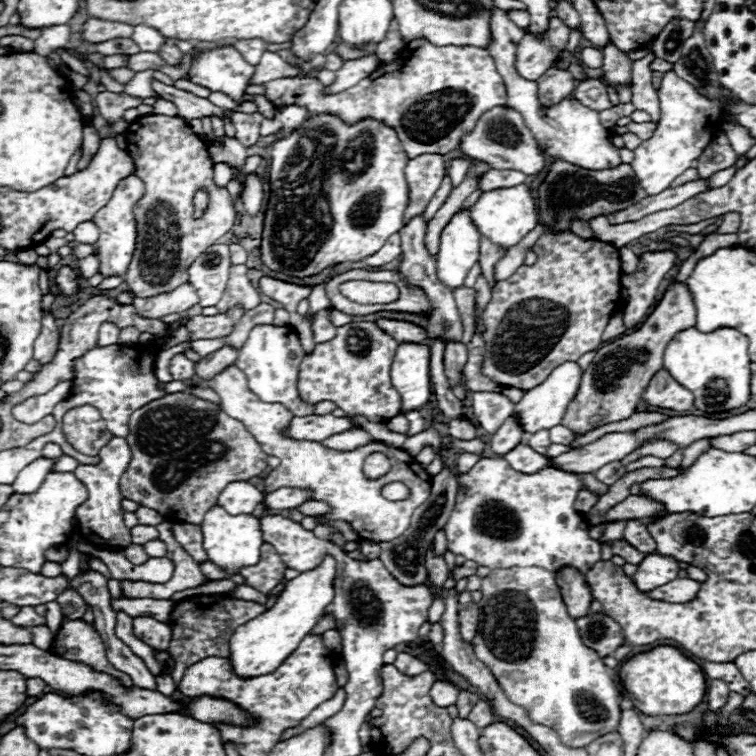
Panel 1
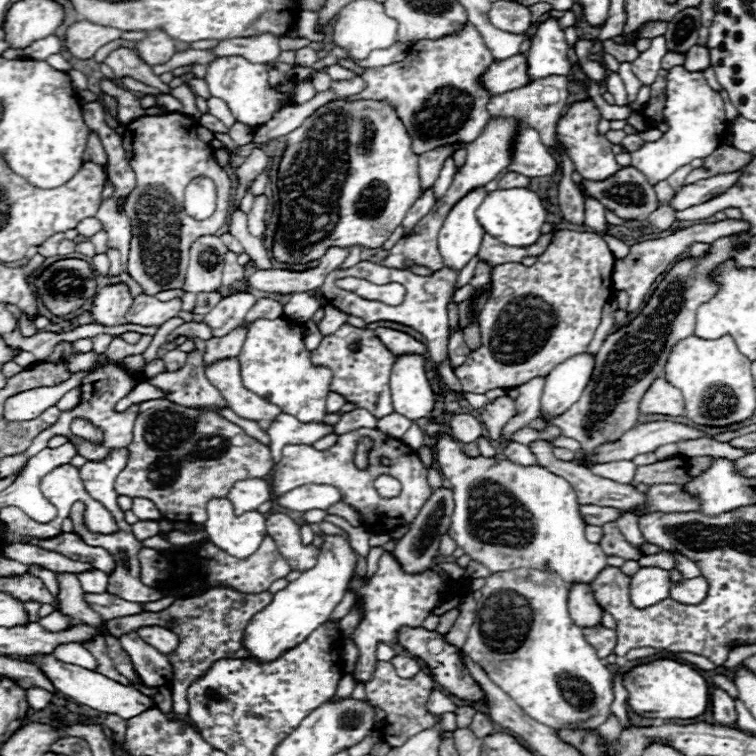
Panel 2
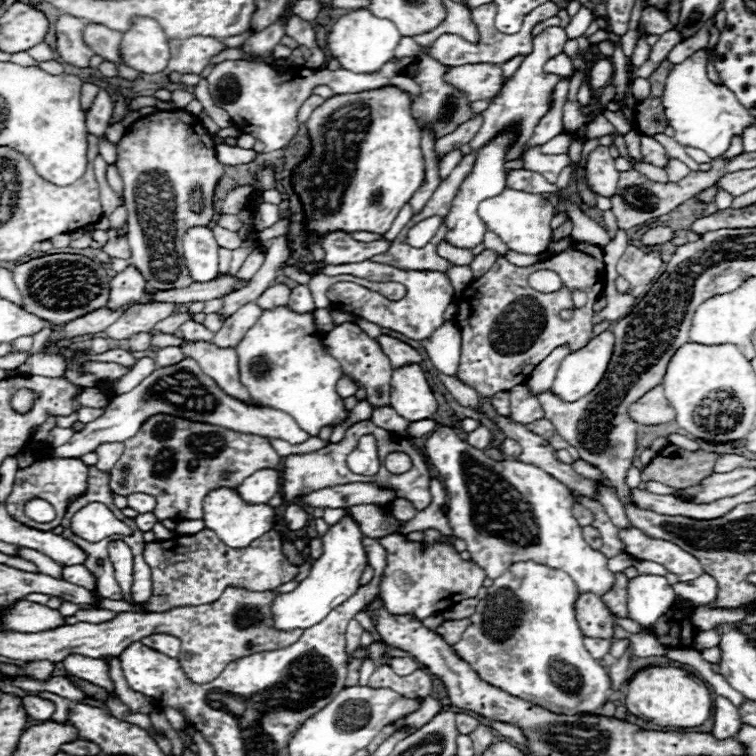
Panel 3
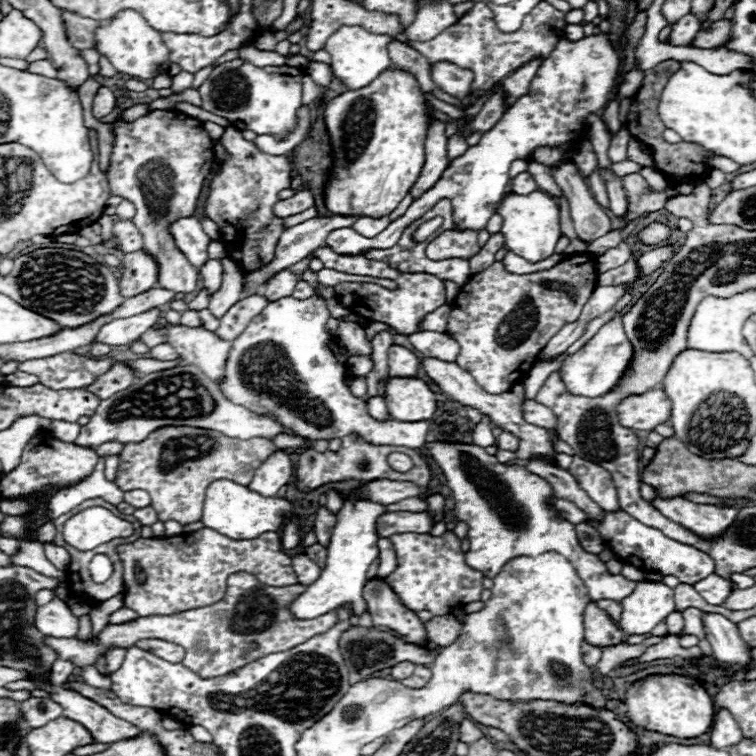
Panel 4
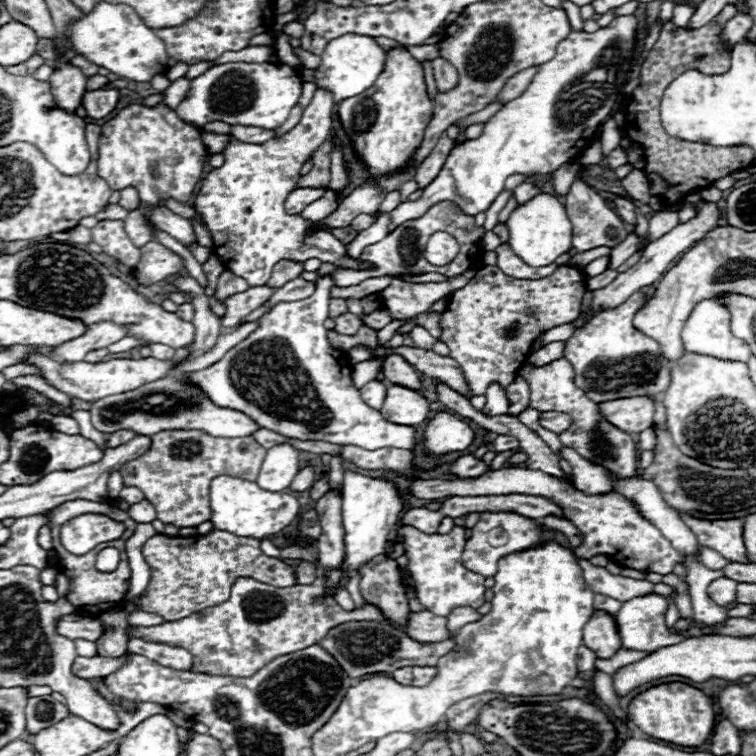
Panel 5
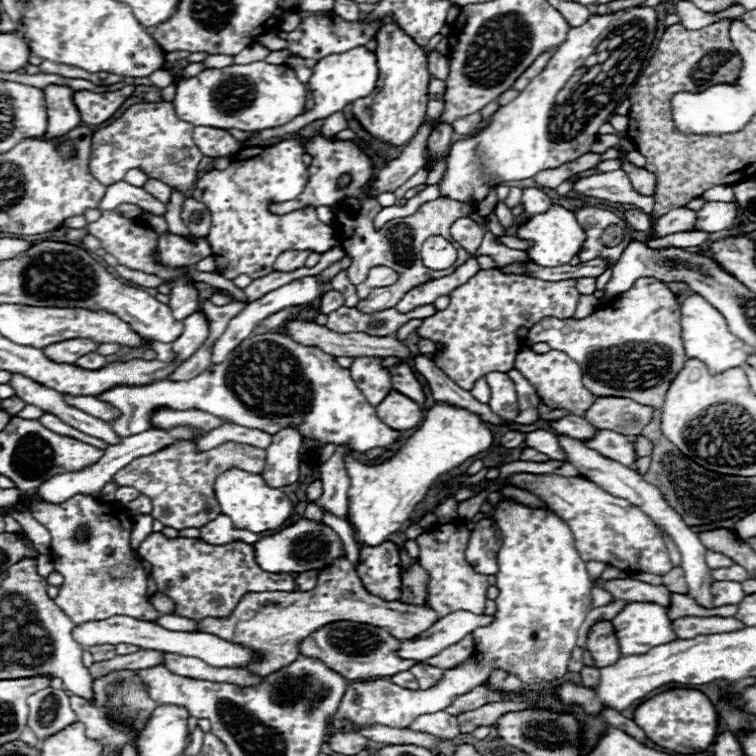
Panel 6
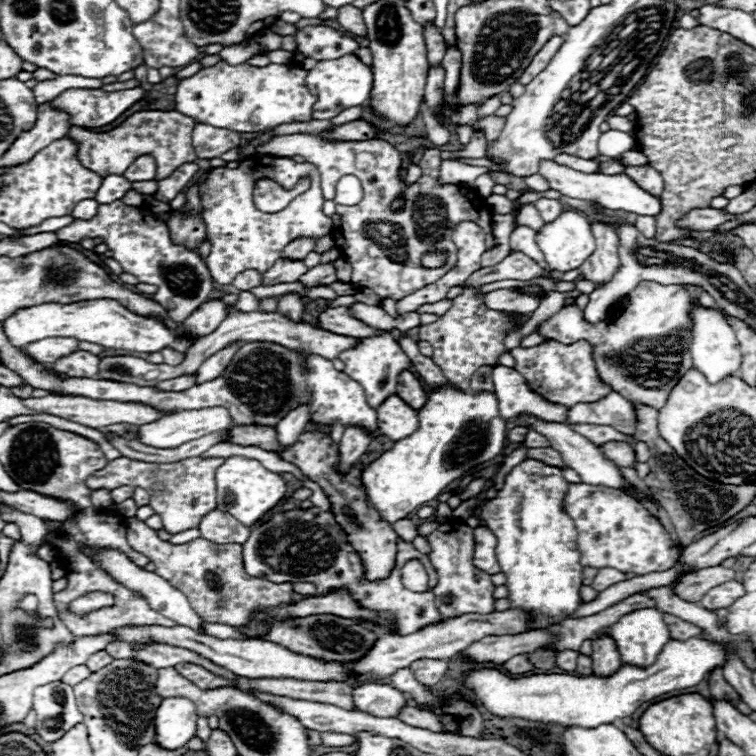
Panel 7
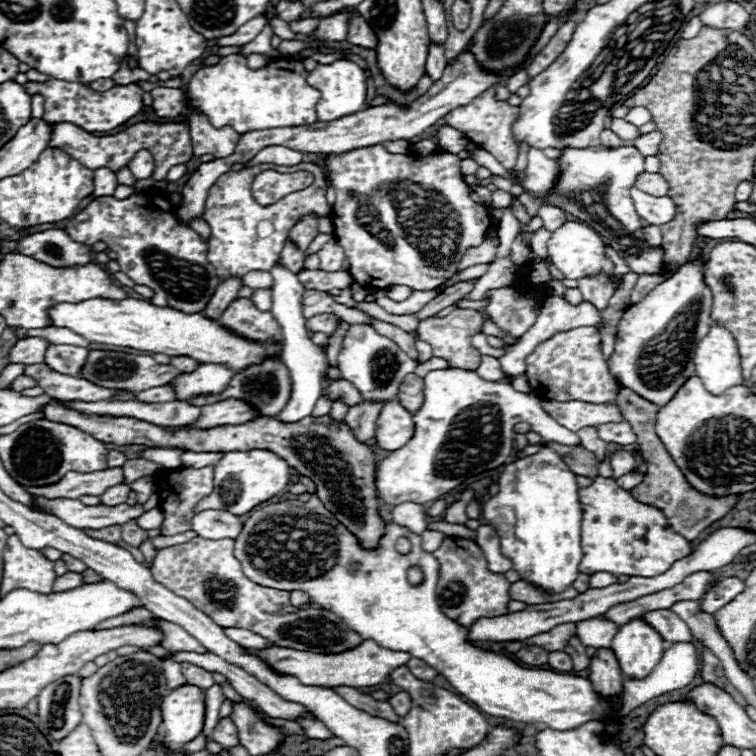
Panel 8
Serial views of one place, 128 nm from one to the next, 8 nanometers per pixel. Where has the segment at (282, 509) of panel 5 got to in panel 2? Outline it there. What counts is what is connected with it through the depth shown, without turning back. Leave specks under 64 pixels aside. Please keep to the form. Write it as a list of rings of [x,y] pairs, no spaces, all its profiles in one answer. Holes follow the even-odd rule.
[[[212,498],[206,512],[208,520],[204,522],[204,530],[208,540],[226,550],[230,556],[248,558],[266,536],[266,516],[258,510],[236,516],[228,498]]]

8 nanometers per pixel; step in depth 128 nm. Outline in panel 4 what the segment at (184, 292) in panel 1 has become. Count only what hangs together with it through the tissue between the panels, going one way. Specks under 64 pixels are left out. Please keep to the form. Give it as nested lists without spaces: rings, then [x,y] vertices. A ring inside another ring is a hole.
[[[154,308],[152,312],[142,312],[140,316],[110,320],[98,330],[94,342],[108,344],[108,346],[124,346],[124,344],[136,340],[140,334],[144,334],[150,326],[154,326],[154,322],[160,314],[162,312],[158,308]]]

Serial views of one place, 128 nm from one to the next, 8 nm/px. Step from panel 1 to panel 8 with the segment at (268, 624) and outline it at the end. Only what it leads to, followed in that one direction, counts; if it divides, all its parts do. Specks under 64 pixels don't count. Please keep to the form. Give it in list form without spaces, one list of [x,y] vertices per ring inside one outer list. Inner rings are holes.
[[[442,368],[432,370],[424,376],[424,404],[420,412],[412,414],[414,420],[414,436],[412,440],[400,448],[400,452],[390,452],[376,470],[376,488],[380,498],[396,506],[400,502],[432,502],[438,500],[442,494],[450,492],[452,488],[460,486],[466,478],[482,474],[486,470],[494,470],[506,464],[514,454],[514,426],[518,422],[528,422],[534,426],[544,442],[560,442],[566,446],[580,444],[576,432],[568,432],[564,426],[556,424],[544,410],[542,400],[534,394],[522,394],[512,388],[510,382],[498,380],[490,382],[476,374],[476,370],[462,370],[462,368]]]

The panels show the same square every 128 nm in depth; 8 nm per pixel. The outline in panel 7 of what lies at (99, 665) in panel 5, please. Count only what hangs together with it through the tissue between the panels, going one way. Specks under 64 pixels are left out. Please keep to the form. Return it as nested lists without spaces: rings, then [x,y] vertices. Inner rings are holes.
[[[150,644],[146,650],[140,650],[134,654],[134,658],[154,666],[154,668],[168,668],[168,666],[176,666],[176,664],[200,664],[202,668],[208,668],[212,674],[216,676],[222,676],[222,678],[228,678],[228,680],[236,680],[236,674],[232,674],[230,670],[226,668],[220,668],[216,666],[214,662],[198,656],[196,652],[192,650],[186,650],[186,648],[174,648],[174,646],[166,646],[166,644]]]

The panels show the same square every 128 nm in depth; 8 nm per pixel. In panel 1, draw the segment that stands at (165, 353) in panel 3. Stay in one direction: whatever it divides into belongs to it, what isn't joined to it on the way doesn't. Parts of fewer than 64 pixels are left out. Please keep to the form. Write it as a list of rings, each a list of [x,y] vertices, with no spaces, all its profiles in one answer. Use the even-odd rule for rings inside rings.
[[[176,354],[170,362],[170,374],[176,380],[184,380],[184,378],[192,378],[194,376],[194,362],[188,360],[184,354]]]

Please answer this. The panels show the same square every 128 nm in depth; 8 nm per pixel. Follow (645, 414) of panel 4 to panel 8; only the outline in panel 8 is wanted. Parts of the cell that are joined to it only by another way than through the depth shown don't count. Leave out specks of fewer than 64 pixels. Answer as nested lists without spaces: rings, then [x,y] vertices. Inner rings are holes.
[[[542,400],[542,408],[564,428],[578,432],[586,426],[598,426],[606,422],[620,422],[620,410],[616,404],[588,404],[580,400],[556,402],[556,400]]]

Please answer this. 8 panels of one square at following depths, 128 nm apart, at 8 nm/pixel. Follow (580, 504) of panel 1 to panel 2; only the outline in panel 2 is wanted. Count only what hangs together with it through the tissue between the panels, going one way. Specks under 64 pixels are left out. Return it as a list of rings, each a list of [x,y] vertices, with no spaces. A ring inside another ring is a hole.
[[[536,440],[530,444],[530,450],[532,454],[536,456],[536,464],[538,466],[544,466],[546,470],[566,478],[572,488],[576,490],[576,496],[578,496],[578,502],[580,504],[596,504],[596,506],[612,506],[612,508],[620,508],[620,510],[628,510],[628,512],[638,512],[638,510],[644,510],[646,508],[646,492],[638,492],[634,486],[630,484],[618,484],[618,482],[612,482],[608,478],[602,478],[602,476],[596,476],[592,474],[588,468],[584,466],[578,466],[574,462],[562,462],[554,456],[552,452],[552,444],[546,442],[546,440]]]

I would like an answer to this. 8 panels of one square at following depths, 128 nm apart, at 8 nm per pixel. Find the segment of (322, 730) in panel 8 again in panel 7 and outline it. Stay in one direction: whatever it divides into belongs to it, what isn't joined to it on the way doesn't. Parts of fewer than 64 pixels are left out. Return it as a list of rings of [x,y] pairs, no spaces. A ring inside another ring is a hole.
[[[322,732],[322,744],[324,746],[348,746],[354,744],[354,738],[348,734],[338,734],[338,732]]]

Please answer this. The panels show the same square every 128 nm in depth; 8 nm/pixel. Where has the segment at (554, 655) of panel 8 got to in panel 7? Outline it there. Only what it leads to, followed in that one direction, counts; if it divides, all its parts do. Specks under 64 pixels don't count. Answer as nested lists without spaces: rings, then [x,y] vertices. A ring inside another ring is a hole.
[[[574,650],[558,652],[556,654],[556,666],[566,670],[566,672],[572,672],[572,670],[576,670],[576,658],[578,658],[578,652],[574,652]]]

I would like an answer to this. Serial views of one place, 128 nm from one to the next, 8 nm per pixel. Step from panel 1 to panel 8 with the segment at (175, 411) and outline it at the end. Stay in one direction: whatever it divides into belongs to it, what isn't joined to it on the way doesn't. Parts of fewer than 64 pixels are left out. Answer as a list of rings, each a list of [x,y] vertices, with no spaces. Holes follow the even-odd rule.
[[[208,466],[208,468],[200,468],[200,470],[194,470],[194,468],[178,468],[178,470],[164,470],[162,474],[158,474],[154,478],[156,486],[158,486],[158,492],[160,492],[160,506],[162,506],[162,512],[164,512],[164,522],[160,526],[160,532],[164,536],[172,536],[172,534],[180,534],[180,532],[186,532],[190,530],[190,520],[194,516],[194,506],[212,492],[214,488],[214,468]],[[106,468],[104,472],[68,472],[64,480],[50,484],[50,486],[26,486],[26,492],[32,496],[44,496],[44,498],[80,498],[84,494],[100,496],[110,486],[116,486],[122,482],[122,468]]]

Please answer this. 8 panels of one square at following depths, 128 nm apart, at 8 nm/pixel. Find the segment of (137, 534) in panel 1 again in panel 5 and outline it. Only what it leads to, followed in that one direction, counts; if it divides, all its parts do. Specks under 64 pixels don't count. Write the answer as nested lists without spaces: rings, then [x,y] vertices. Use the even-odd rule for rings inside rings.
[[[142,500],[142,502],[132,504],[128,508],[128,516],[134,522],[152,522],[152,520],[156,520],[156,510],[154,510],[154,506],[148,500]]]

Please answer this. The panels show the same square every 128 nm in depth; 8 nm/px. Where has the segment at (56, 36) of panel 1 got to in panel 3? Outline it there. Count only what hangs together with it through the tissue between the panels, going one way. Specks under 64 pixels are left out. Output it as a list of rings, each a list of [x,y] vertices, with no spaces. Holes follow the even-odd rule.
[[[42,42],[40,46],[30,48],[30,50],[28,50],[28,54],[30,54],[34,60],[38,60],[38,62],[44,62],[44,60],[52,60],[52,58],[56,58],[54,50],[52,50],[46,42]]]

